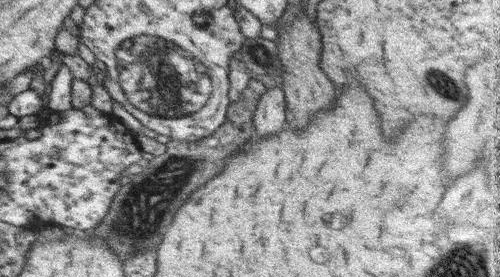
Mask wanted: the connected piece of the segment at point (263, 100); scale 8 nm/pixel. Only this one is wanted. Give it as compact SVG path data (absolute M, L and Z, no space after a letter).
M268 88L261 95L253 113L253 125L257 137L274 135L286 121L285 94L283 88Z

